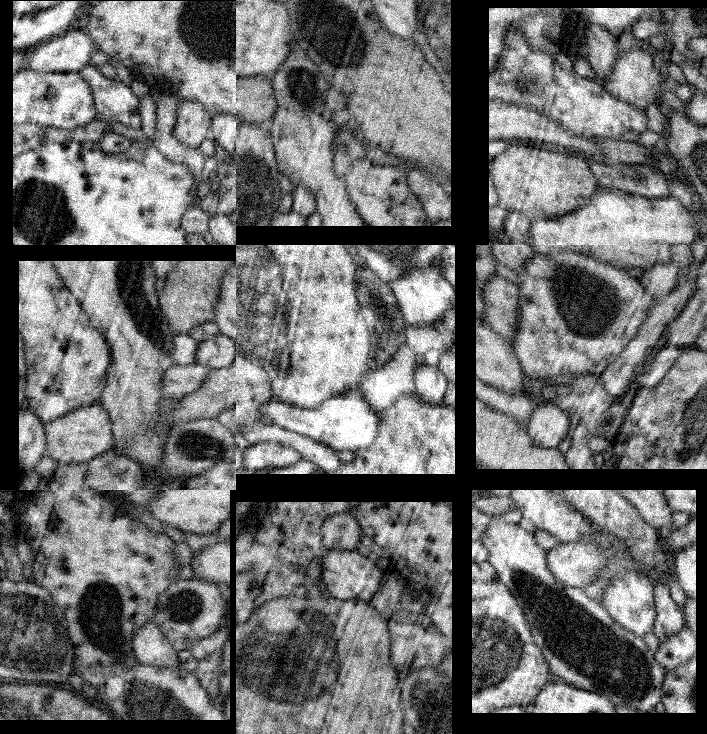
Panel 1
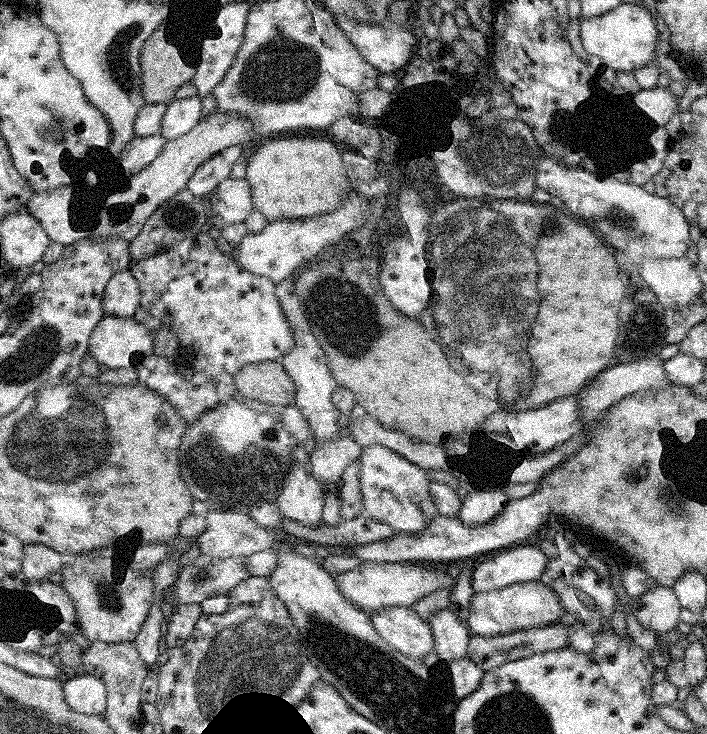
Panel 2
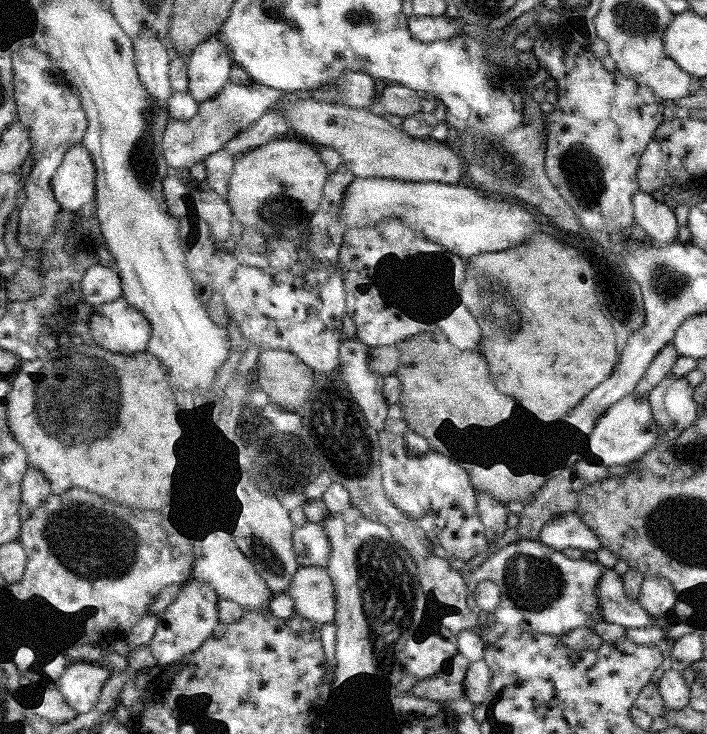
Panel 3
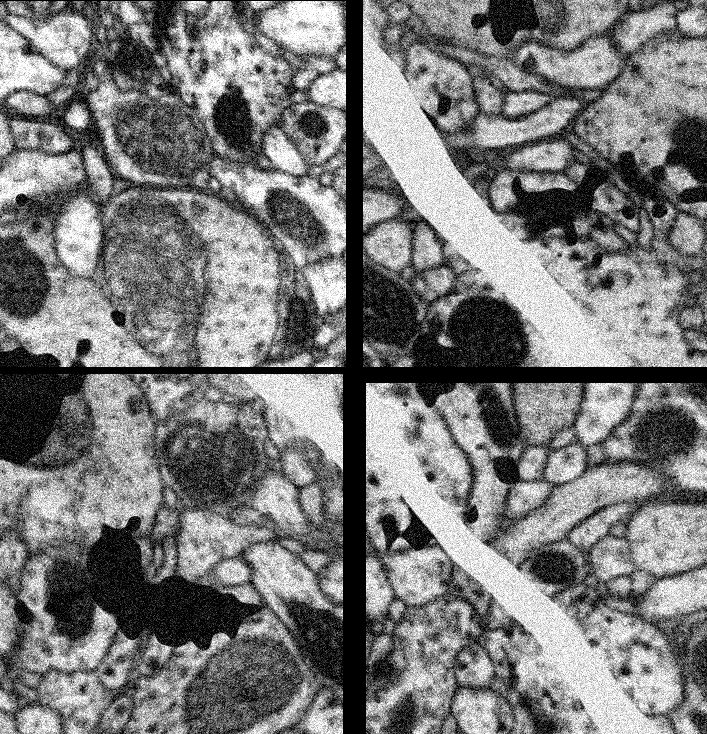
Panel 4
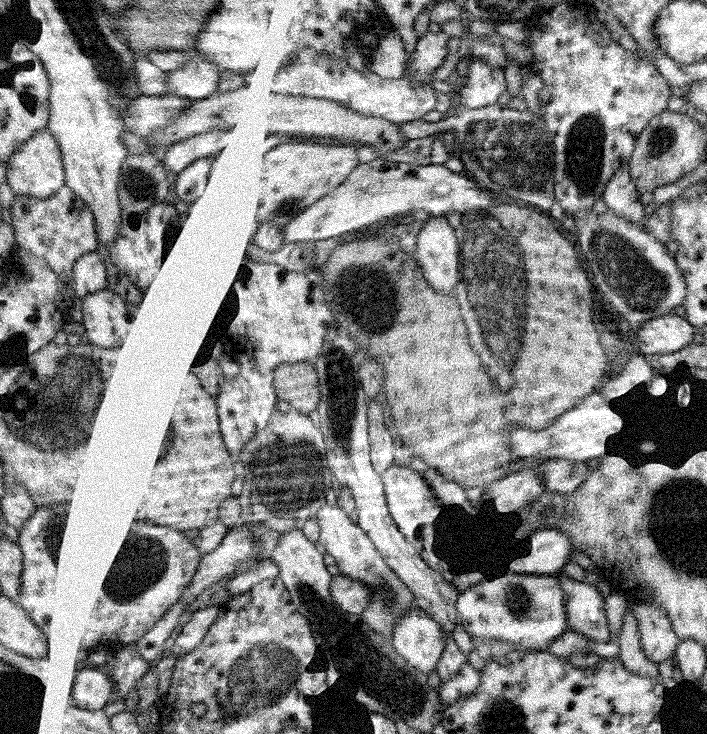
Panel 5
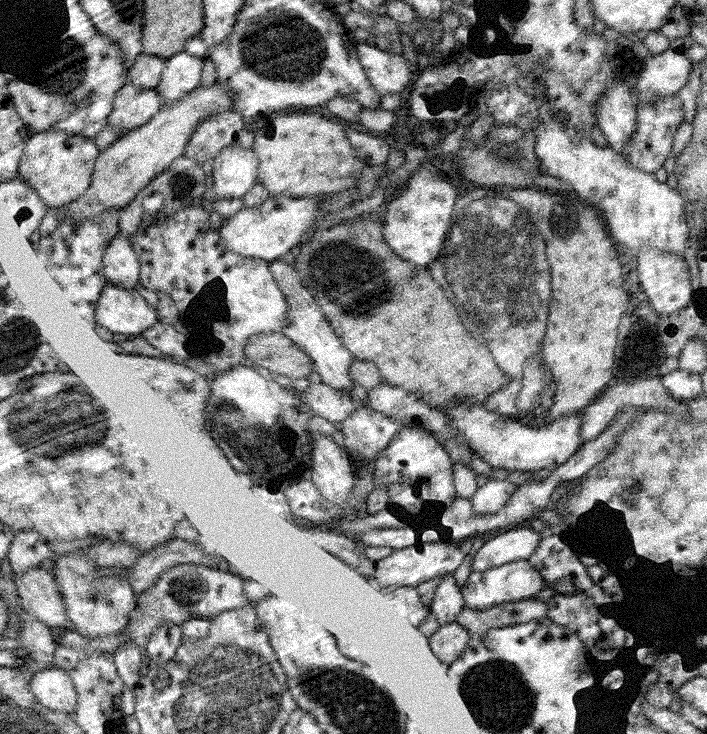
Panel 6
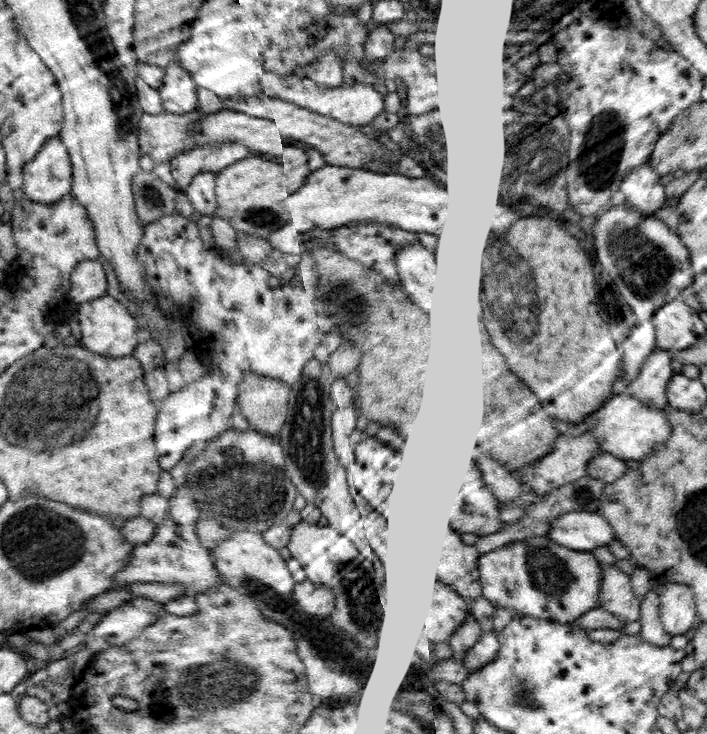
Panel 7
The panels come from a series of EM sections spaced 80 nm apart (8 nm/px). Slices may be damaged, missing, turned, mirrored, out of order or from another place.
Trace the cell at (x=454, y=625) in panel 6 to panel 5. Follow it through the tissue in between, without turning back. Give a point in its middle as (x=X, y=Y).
(x=468, y=681)

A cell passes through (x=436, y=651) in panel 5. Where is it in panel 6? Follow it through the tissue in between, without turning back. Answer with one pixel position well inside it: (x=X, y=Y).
(x=402, y=604)

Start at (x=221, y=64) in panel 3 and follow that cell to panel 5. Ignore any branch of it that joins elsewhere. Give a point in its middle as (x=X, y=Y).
(x=194, y=84)

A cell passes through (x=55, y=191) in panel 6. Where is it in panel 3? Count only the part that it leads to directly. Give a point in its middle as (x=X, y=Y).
(x=75, y=185)

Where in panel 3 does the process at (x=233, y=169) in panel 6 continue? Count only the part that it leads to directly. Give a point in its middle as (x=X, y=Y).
(x=221, y=166)

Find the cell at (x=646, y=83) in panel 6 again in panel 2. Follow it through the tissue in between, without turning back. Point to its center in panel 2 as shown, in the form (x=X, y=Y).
(x=651, y=107)

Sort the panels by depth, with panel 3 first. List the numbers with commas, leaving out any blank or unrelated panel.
3, 7, 5, 1, 4, 2, 6

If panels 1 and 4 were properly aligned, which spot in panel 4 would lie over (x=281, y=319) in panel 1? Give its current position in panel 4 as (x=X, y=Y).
(x=194, y=307)

